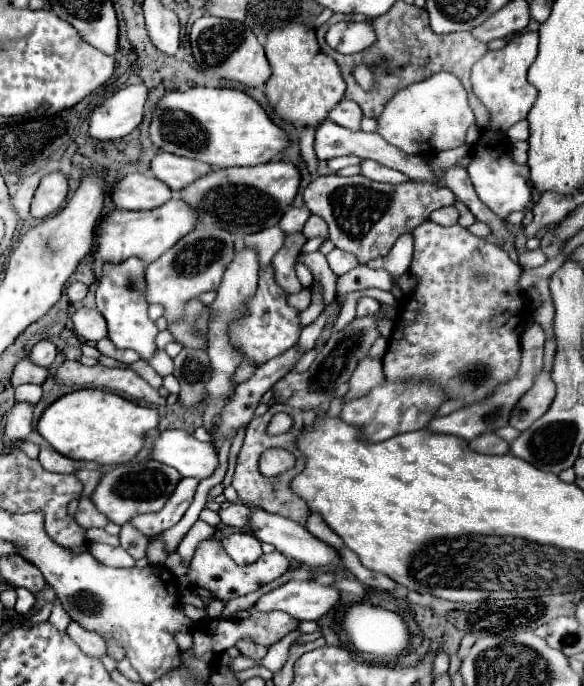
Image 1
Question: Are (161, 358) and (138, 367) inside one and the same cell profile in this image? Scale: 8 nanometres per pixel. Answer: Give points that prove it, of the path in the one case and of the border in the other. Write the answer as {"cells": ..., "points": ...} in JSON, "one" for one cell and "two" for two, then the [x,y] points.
{"cells":"two","points":[[147,361],[147,363],[160,376],[163,377]]}

